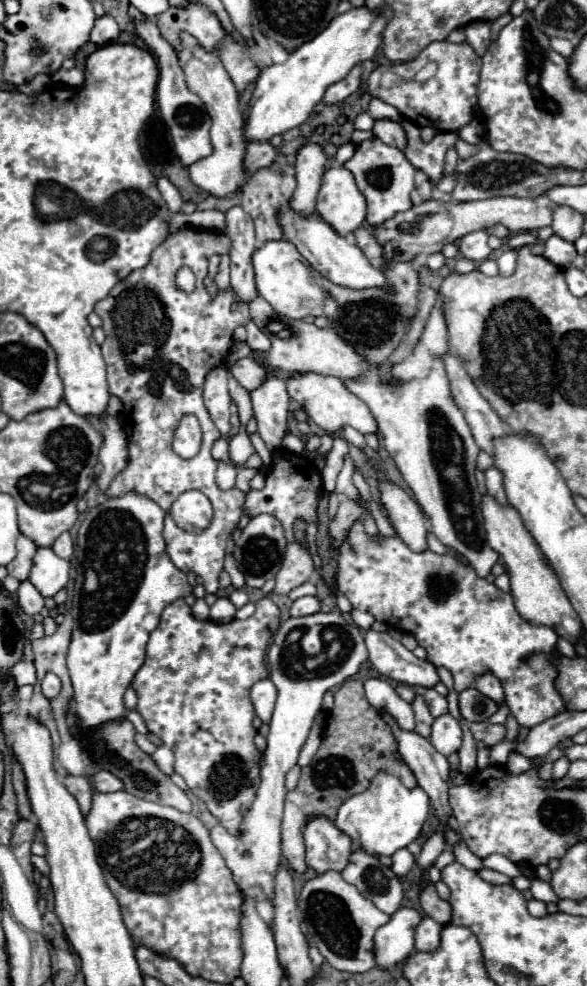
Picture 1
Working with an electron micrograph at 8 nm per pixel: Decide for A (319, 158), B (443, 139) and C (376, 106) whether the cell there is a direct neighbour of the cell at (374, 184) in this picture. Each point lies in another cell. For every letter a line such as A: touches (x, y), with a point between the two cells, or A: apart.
A: apart
B: touches (408, 160)
C: apart

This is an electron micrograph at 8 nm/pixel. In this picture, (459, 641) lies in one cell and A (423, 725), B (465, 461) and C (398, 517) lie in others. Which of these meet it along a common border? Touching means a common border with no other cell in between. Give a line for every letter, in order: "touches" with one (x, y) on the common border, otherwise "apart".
A: apart
B: touches (468, 563)
C: touches (410, 547)

